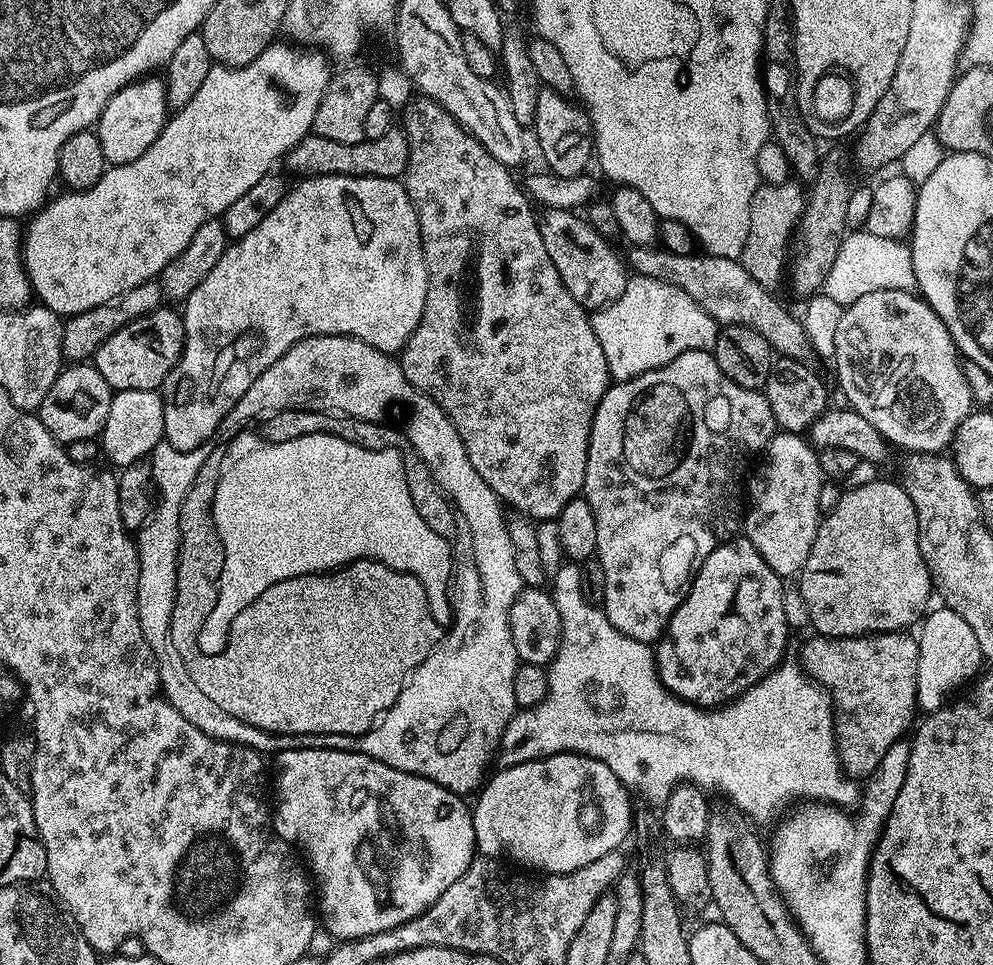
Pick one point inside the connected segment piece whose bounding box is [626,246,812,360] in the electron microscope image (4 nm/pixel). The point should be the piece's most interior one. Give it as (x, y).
(719, 284)

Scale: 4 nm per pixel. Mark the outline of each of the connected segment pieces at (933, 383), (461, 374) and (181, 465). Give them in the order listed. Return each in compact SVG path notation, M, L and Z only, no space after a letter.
M874 290L874 294L864 294L854 302L845 307L841 323L837 327L837 337L834 338L835 354L832 359L833 366L836 366L836 374L838 376L838 384L846 396L847 405L855 409L855 411L870 422L870 426L874 426L874 430L878 430L878 434L882 434L889 445L905 448L905 453L914 452L934 452L943 453L945 449L952 443L958 426L966 417L974 411L974 401L972 391L970 390L970 382L966 382L966 374L962 374L962 357L956 351L956 344L952 340L950 330L946 330L946 326L942 322L942 318L938 318L938 314L934 314L934 310L923 300L916 292L903 292L902 290Z
M427 98L419 99L405 110L402 121L404 133L408 135L408 168L404 171L402 183L418 214L422 250L428 267L428 289L422 318L414 334L410 334L403 352L399 353L400 368L417 390L442 406L450 422L454 422L454 430L458 430L458 438L462 438L466 454L470 454L470 466L478 470L482 482L486 482L486 486L490 486L490 490L494 490L509 509L516 508L512 510L536 522L555 520L566 502L577 499L584 490L594 414L598 410L600 399L610 387L606 357L598 342L593 321L588 321L589 313L578 302L574 302L574 294L566 290L558 270L554 270L554 262L550 262L550 254L546 254L546 246L542 243L537 213L532 213L533 201L518 180L516 182L508 173L511 172L509 165L494 159L486 146L482 146L482 142L478 142L465 128L460 127L458 121L441 104Z
M162 442L152 451L150 457L155 487L158 489L158 503L148 522L139 529L136 540L136 549L140 555L138 614L142 622L142 634L146 634L146 642L152 647L159 667L166 664L162 652L170 648L174 650L171 641L171 612L175 608L176 570L181 552L179 510L182 509L183 499L186 498L212 448L213 445L207 443L189 452L179 452L174 450L174 446Z

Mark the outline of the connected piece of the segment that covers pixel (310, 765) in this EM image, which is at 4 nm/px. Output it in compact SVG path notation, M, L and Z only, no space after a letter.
M283 748L281 752L275 753L274 760L276 760L276 796L274 792L274 811L270 816L272 829L286 843L295 846L299 855L306 861L315 891L316 888L320 891L319 919L325 930L337 941L357 940L366 938L370 934L382 934L382 930L394 930L394 926L402 926L402 922L408 922L410 918L422 914L431 904L438 902L440 895L451 884L462 878L462 874L471 866L477 855L472 810L467 803L464 805L465 797L438 786L438 782L430 778L394 770L394 766L384 766L382 761L370 758L361 752L347 752L333 748Z

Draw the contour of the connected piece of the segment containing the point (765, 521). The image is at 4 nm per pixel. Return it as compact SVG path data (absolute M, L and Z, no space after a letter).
M783 430L777 431L763 452L760 469L746 484L742 536L762 554L766 566L770 566L774 574L782 578L795 577L810 556L816 526L822 519L818 504L822 485L820 458L817 449L803 435Z

